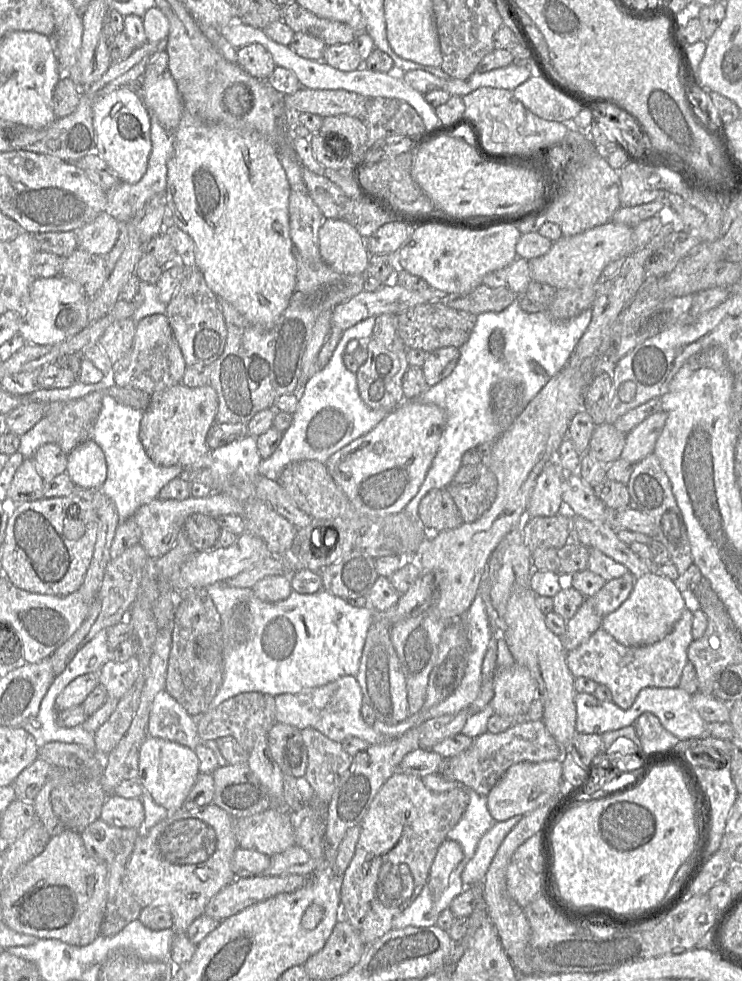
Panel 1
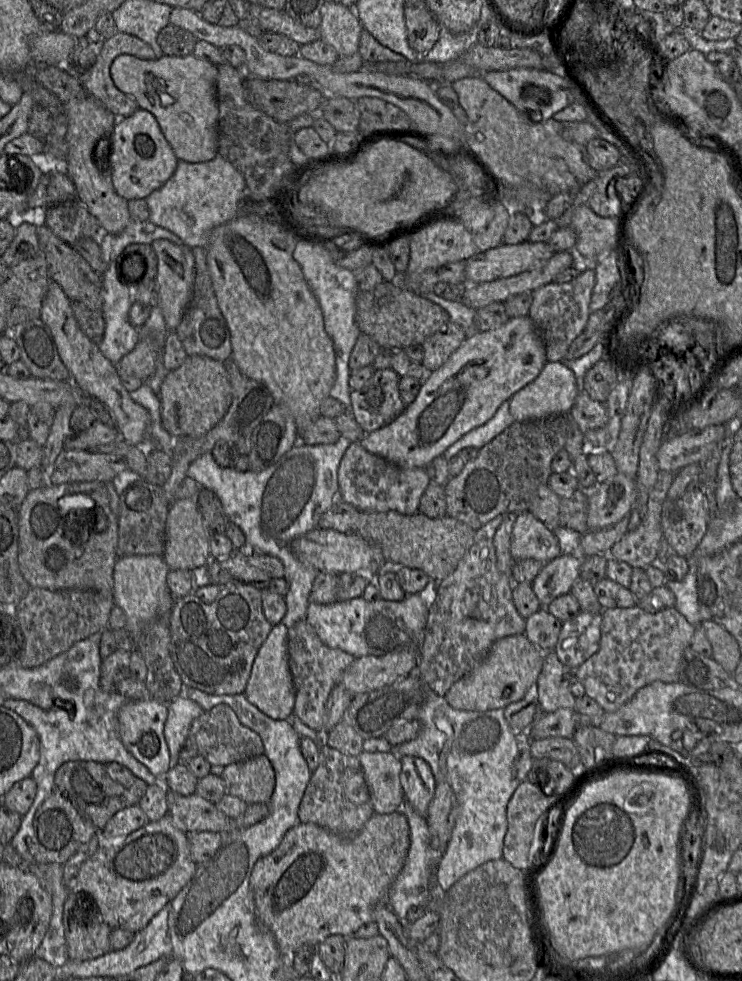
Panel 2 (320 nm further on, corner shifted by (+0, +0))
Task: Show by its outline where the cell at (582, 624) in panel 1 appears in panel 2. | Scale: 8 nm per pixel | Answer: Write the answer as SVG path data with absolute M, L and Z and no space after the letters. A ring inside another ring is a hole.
M544 653L542 670L537 680L537 704L542 713L558 709L574 710L576 697L570 691L573 670L560 662L556 653Z

